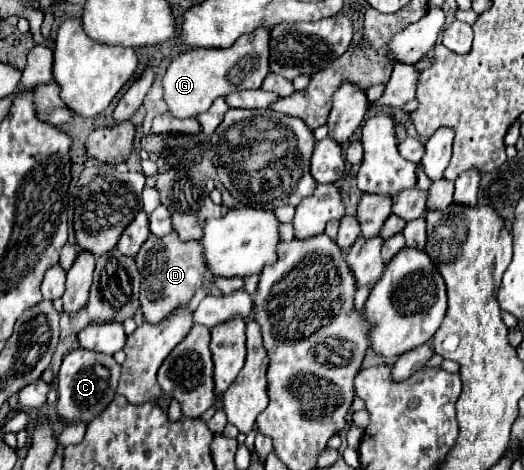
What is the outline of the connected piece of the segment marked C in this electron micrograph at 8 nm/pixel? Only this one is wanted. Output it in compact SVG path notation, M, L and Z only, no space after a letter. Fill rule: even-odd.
M74 349L70 351L60 367L60 421L92 421L98 417L114 399L118 379L120 379L120 365L114 361L112 355Z

